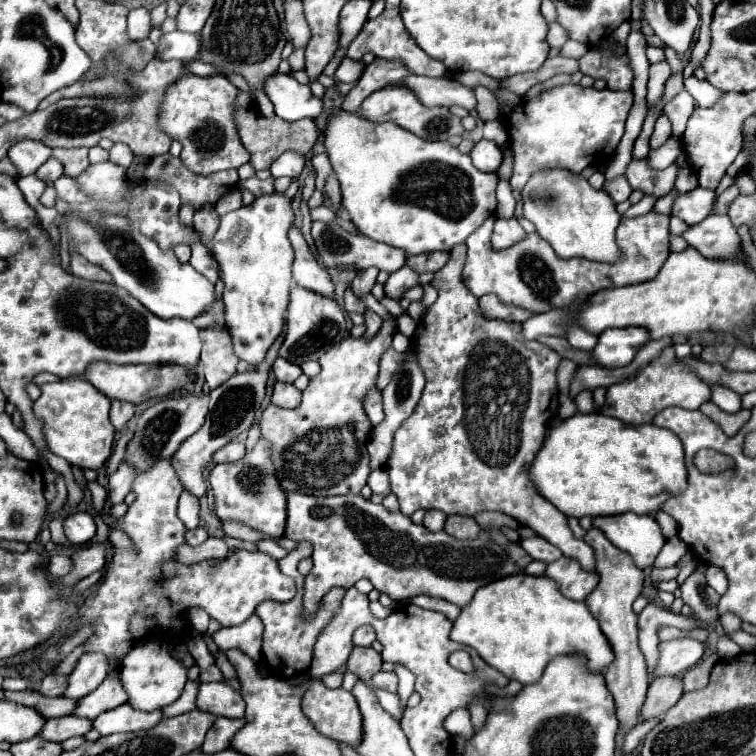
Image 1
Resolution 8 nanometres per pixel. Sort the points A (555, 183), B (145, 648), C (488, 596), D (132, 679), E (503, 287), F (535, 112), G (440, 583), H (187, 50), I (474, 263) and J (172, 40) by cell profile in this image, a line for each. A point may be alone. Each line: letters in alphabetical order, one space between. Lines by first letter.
A
B D
C
E I
F
G
H J

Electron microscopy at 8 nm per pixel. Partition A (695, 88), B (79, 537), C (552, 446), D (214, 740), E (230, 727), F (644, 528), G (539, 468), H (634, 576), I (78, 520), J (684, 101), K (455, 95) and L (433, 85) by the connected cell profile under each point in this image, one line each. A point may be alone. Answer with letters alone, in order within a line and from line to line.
A
B I
C G
D E
F
H
J
K L

